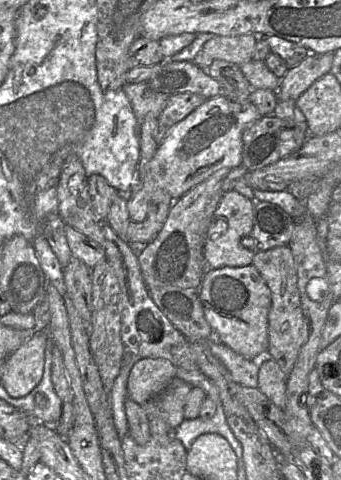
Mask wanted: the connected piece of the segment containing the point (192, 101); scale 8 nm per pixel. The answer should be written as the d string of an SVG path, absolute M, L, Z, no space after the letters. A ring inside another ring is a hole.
M178 93L169 95L166 106L159 116L158 142L162 142L169 130L185 119L206 99L196 93Z

